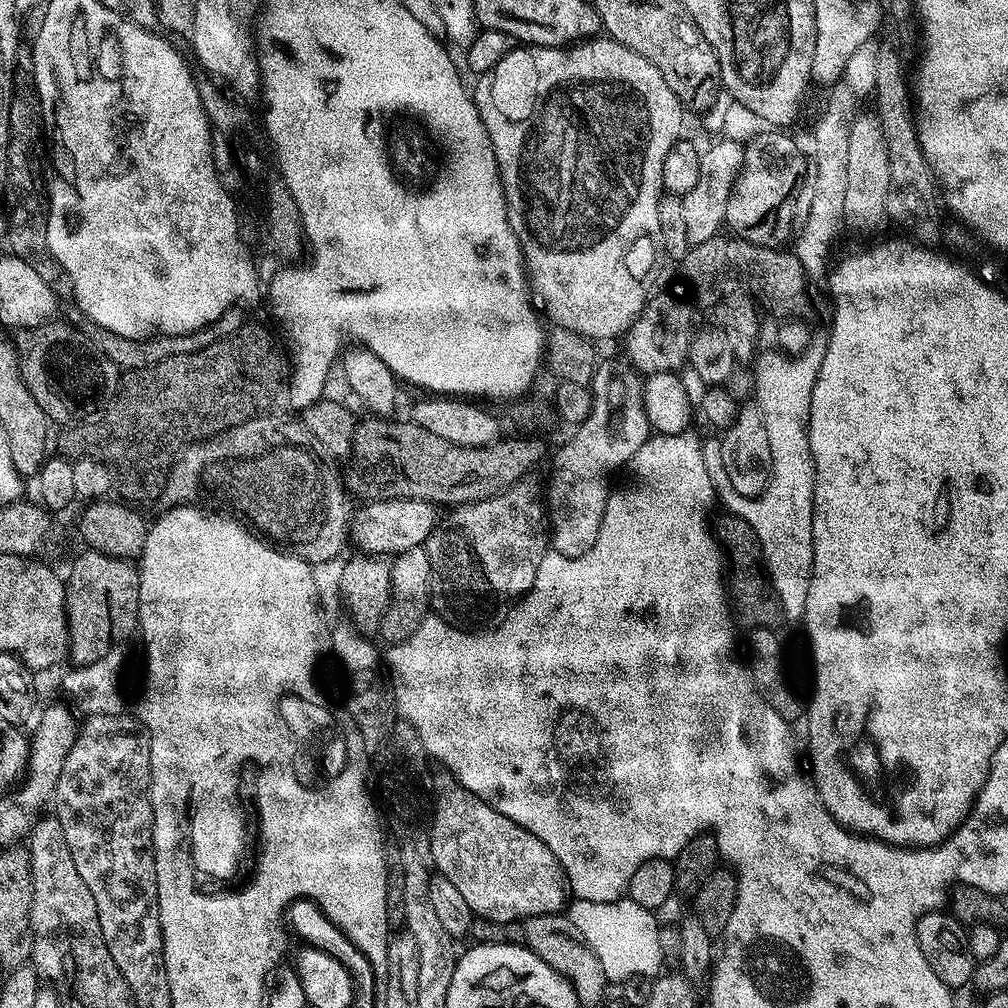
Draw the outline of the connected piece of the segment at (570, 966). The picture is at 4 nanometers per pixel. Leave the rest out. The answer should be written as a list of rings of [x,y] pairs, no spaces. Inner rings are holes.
[[[551,912],[541,916],[530,916],[523,921],[523,926],[526,947],[534,954],[538,954],[538,958],[542,958],[546,966],[553,968],[572,984],[574,994],[580,1000],[581,1005],[596,1004],[600,999],[601,1001],[605,999],[606,981],[602,962],[598,962],[598,954],[590,950],[590,946],[584,941],[582,934],[578,934],[574,922],[570,922],[568,915]]]

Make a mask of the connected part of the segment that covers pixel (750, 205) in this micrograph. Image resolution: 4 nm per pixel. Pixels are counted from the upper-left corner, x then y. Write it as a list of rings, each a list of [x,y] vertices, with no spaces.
[[[775,130],[770,133],[762,133],[753,137],[744,144],[744,161],[736,173],[732,183],[732,193],[726,202],[726,214],[724,223],[737,237],[748,243],[756,244],[758,247],[776,248],[784,236],[784,231],[788,228],[788,220],[780,216],[792,204],[792,199],[796,196],[796,191],[800,188],[800,183],[805,183],[806,173],[809,171],[810,164],[800,153],[800,148],[788,136],[783,136],[783,131]]]

